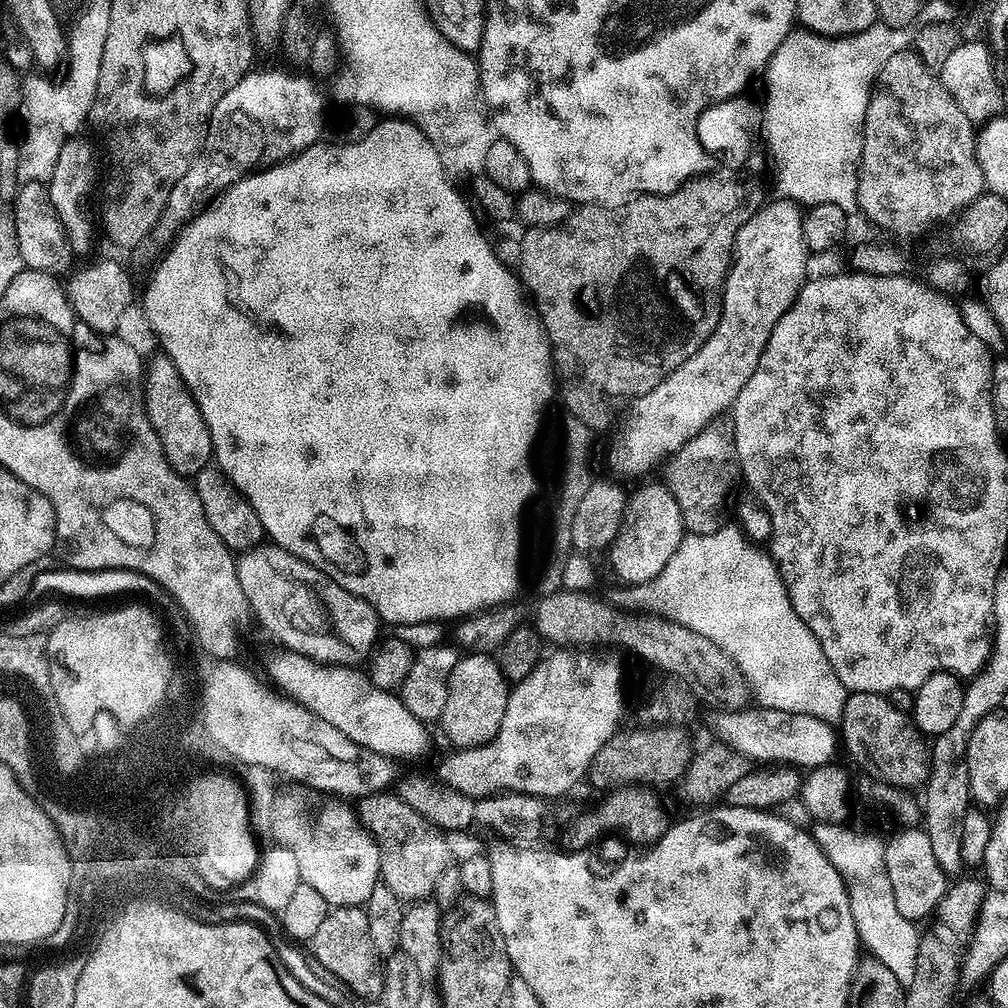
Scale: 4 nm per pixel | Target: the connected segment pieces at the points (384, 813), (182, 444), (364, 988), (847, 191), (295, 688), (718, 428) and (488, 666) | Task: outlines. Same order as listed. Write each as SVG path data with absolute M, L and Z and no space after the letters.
M391 791L359 797L354 811L361 828L372 835L380 855L380 878L401 902L423 900L433 893L438 874L450 863L445 833Z
M157 354L153 360L147 361L144 396L148 416L170 466L182 477L195 478L213 463L212 435L206 426L206 418L202 418L202 410L198 410L186 382L182 382L182 374L178 374L174 362L167 356Z
M329 907L326 919L320 923L319 929L314 933L310 948L312 948L311 955L315 963L331 979L350 989L355 996L365 1002L375 1001L379 997L384 985L382 964L378 959L374 943L370 940L369 923L363 907Z
M879 22L853 36L820 36L817 32L807 30L793 30L788 33L788 37L782 42L782 46L778 46L776 53L768 59L766 69L768 89L764 92L764 136L768 139L768 152L772 155L772 172L776 175L775 195L779 199L792 201L797 206L811 206L822 202L830 202L834 206L840 207L843 212L852 214L857 211L856 167L860 164L860 155L862 154L864 119L866 118L866 106L868 105L870 89L876 83L876 76L882 70L882 66L886 66L888 59L894 58L894 54L899 52L909 51L913 44L914 32L912 28L895 28Z
M281 651L276 660L276 680L287 699L295 700L322 722L342 730L346 738L366 750L374 750L400 762L407 756L420 756L428 748L425 721L414 718L395 691L378 689L371 678L356 666L319 664L297 652Z
M725 414L710 421L686 446L680 448L675 456L668 458L664 466L665 470L664 484L674 494L682 510L685 531L690 534L716 533L722 526L721 520L718 520L722 510L721 505L725 502L735 480L738 480L740 476L737 442L734 438L734 422L731 415Z
M474 651L461 655L448 679L446 706L438 721L451 747L473 748L493 740L498 726L502 726L502 714L506 714L509 691L510 681L504 676L495 655Z

